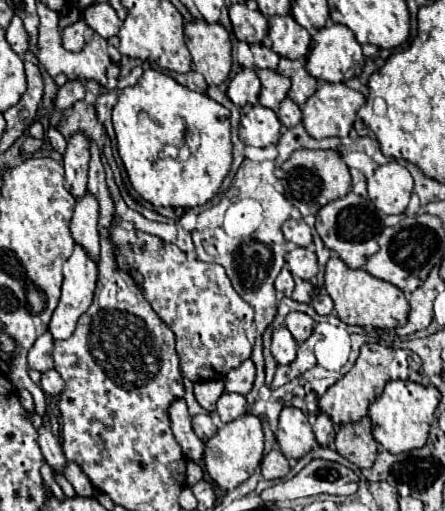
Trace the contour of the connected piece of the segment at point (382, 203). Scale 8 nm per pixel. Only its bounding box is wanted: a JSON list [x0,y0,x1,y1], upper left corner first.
[368,161,414,215]

